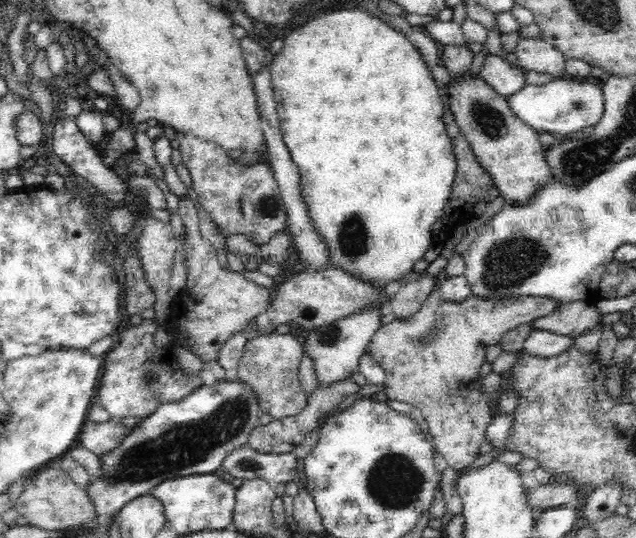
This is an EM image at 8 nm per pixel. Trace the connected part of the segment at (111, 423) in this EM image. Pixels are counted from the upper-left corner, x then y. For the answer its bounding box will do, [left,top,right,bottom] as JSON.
[78,418,128,455]

